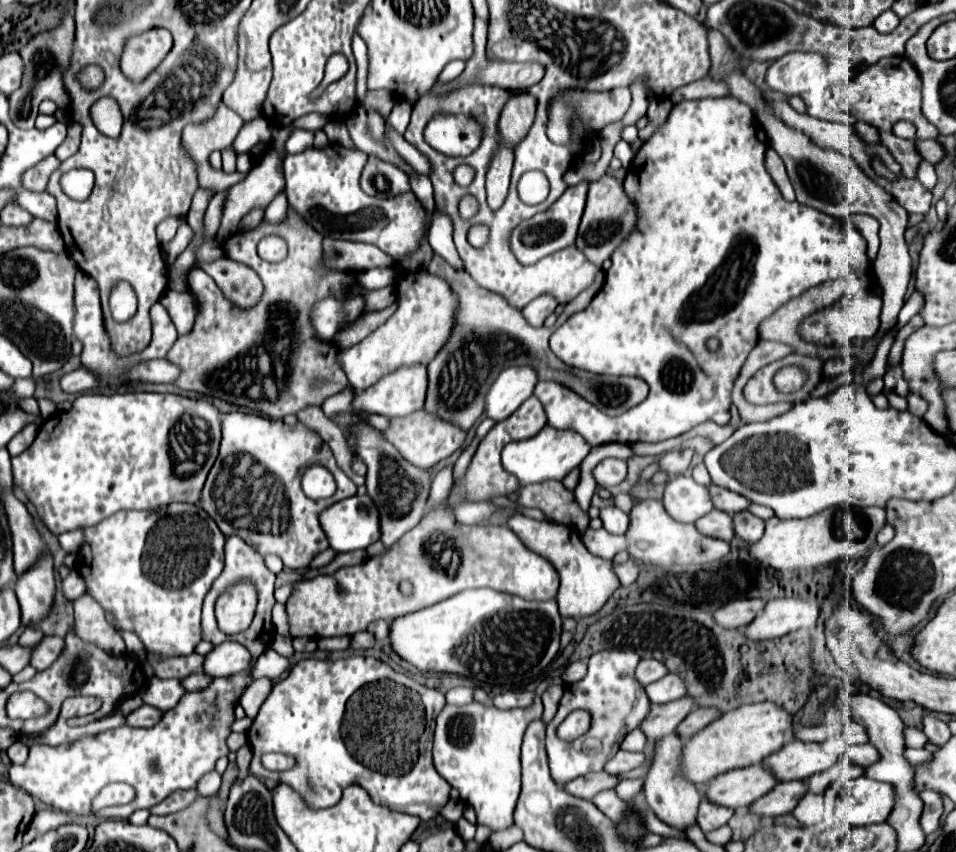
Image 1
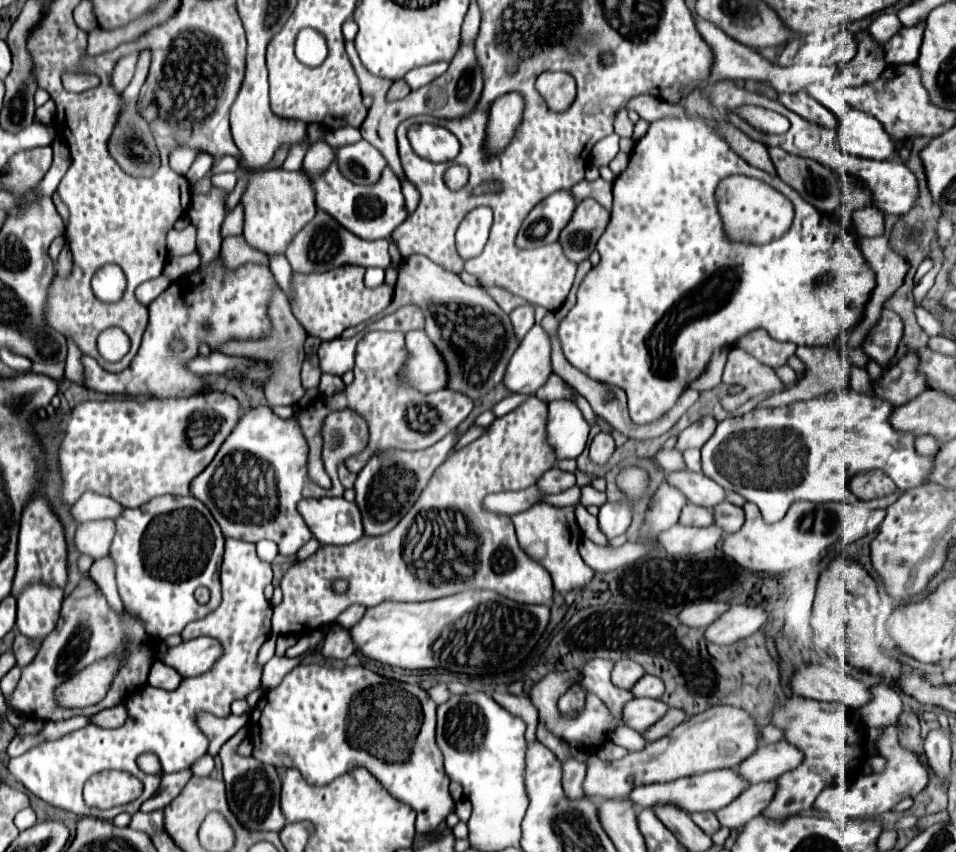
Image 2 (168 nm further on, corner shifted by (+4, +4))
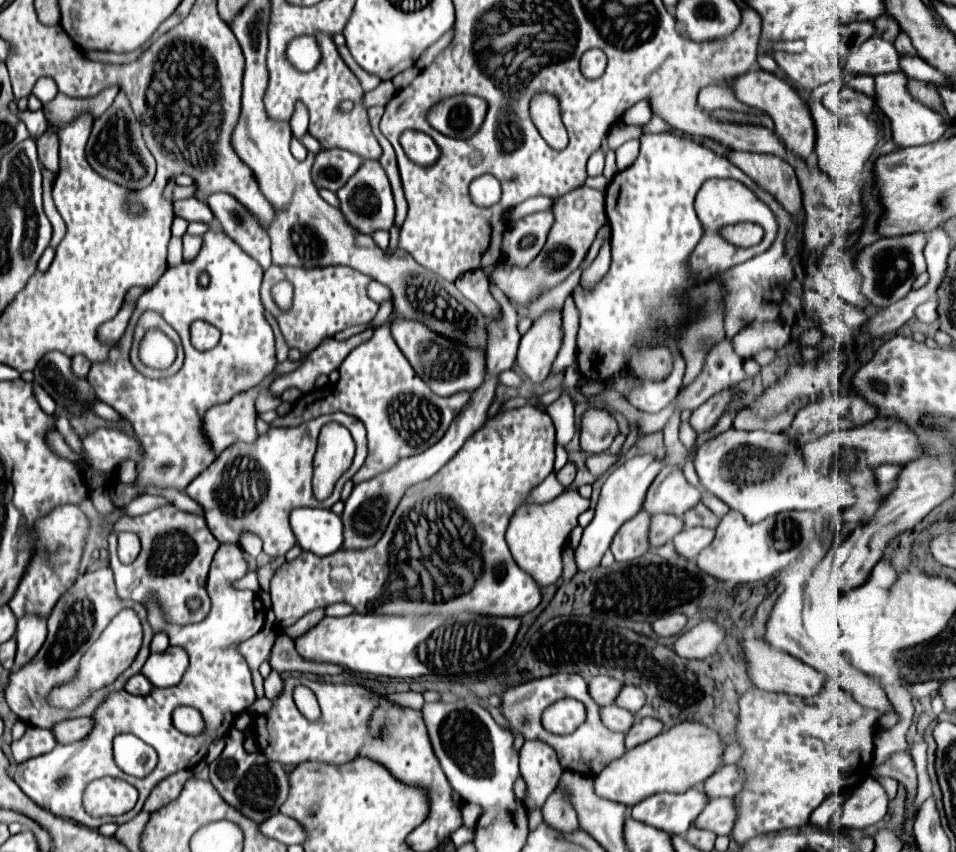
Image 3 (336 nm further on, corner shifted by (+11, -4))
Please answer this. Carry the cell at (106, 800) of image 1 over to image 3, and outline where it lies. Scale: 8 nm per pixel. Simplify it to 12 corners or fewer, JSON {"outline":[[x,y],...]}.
{"outline":[[121,778],[87,786],[83,806],[91,816],[125,814],[137,790]]}

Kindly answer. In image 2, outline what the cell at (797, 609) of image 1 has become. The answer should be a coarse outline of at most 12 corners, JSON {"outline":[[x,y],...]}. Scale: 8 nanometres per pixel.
{"outline":[[732,606],[706,640],[734,644],[768,624],[762,606]]}

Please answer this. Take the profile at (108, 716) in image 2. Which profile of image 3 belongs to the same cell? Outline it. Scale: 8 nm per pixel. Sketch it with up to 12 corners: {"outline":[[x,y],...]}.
{"outline":[[91,718],[63,720],[51,728],[57,744],[85,738]]}

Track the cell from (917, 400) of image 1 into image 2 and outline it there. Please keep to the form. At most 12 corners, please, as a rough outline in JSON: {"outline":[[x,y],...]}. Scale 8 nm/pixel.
{"outline":[[906,352],[874,386],[894,406],[928,390]]}

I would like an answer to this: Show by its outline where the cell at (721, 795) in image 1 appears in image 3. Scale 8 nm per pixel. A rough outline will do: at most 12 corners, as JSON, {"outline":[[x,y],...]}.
{"outline":[[697,788],[661,792],[633,806],[631,816],[683,836],[707,796]]}

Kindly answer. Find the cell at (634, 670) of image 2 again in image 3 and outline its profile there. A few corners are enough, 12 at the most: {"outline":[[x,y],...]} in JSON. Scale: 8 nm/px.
{"outline":[[609,676],[589,682],[589,694],[599,706],[615,702],[621,682]]}

